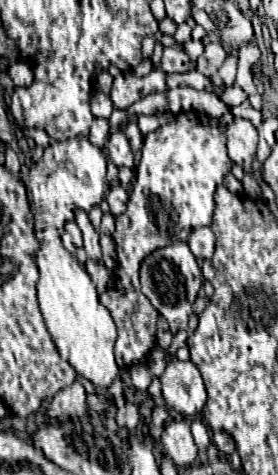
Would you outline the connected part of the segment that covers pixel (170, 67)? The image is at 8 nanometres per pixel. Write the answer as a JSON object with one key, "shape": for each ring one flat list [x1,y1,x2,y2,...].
{"shape":[[168,45,168,47,164,47,160,67,164,73,186,73,186,71,192,71,196,65,182,47,170,47]]}

